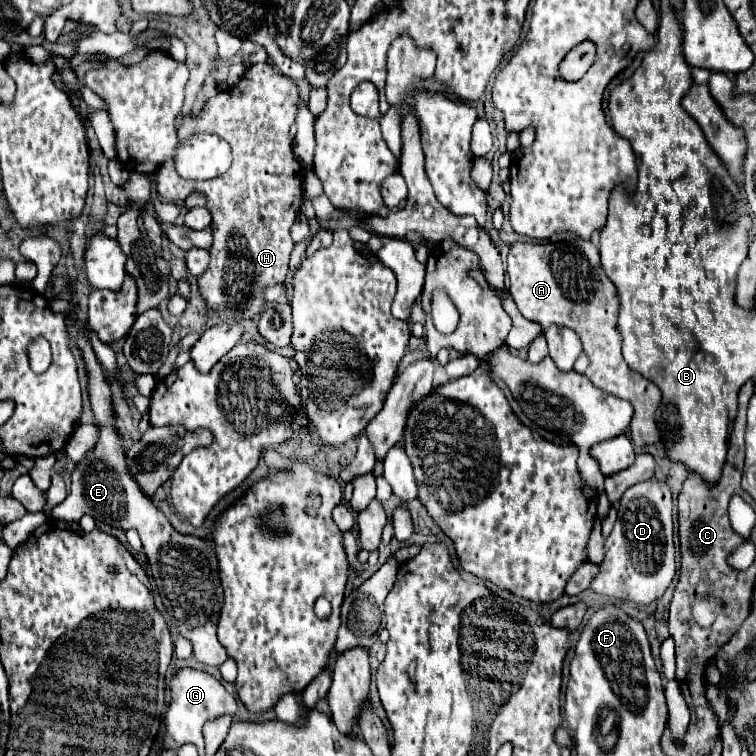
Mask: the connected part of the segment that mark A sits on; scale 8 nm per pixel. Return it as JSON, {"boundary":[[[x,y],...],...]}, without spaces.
{"boundary":[[[576,241],[576,245],[556,243],[512,243],[506,273],[510,277],[510,293],[518,311],[538,323],[544,331],[556,323],[560,327],[574,329],[590,355],[590,367],[586,377],[602,391],[628,399],[634,407],[630,423],[630,439],[636,449],[658,443],[660,431],[654,421],[654,411],[660,405],[660,389],[640,373],[632,371],[620,353],[620,331],[618,331],[618,297],[604,275],[600,265],[598,247],[590,241]]]}

